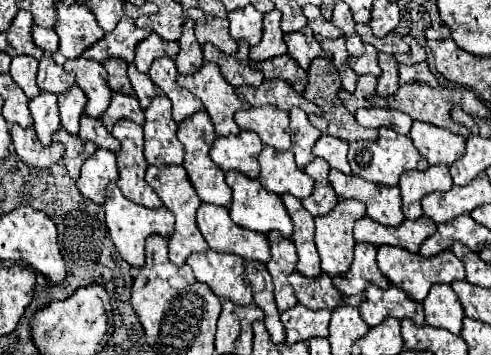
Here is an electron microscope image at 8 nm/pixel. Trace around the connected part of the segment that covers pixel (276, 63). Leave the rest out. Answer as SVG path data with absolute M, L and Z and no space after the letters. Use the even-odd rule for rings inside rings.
M282 55L282 57L276 57L276 59L266 59L264 63L254 63L254 69L256 71L262 71L264 73L264 79L284 79L288 81L294 91L302 93L304 87L306 87L306 71L288 55ZM296 77L298 77L298 83L296 83Z

